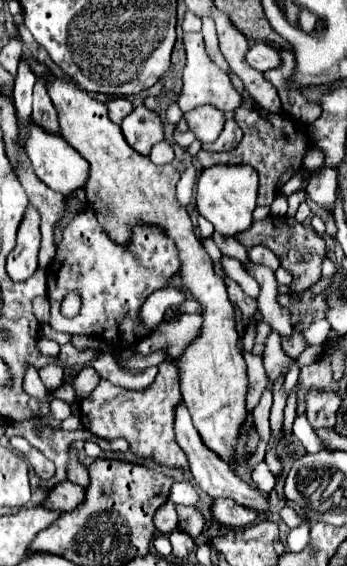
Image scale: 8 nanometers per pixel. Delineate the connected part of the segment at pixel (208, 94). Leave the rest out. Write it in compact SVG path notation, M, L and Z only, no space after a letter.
M200 32L196 34L184 34L184 48L186 48L186 56L188 56L188 64L184 68L184 86L180 92L180 100L178 106L180 110L186 114L196 106L202 104L214 104L216 108L224 110L224 112L234 112L236 106L240 106L240 102L244 102L244 96L232 86L230 78L226 76L226 72L222 72L204 52L204 38Z

